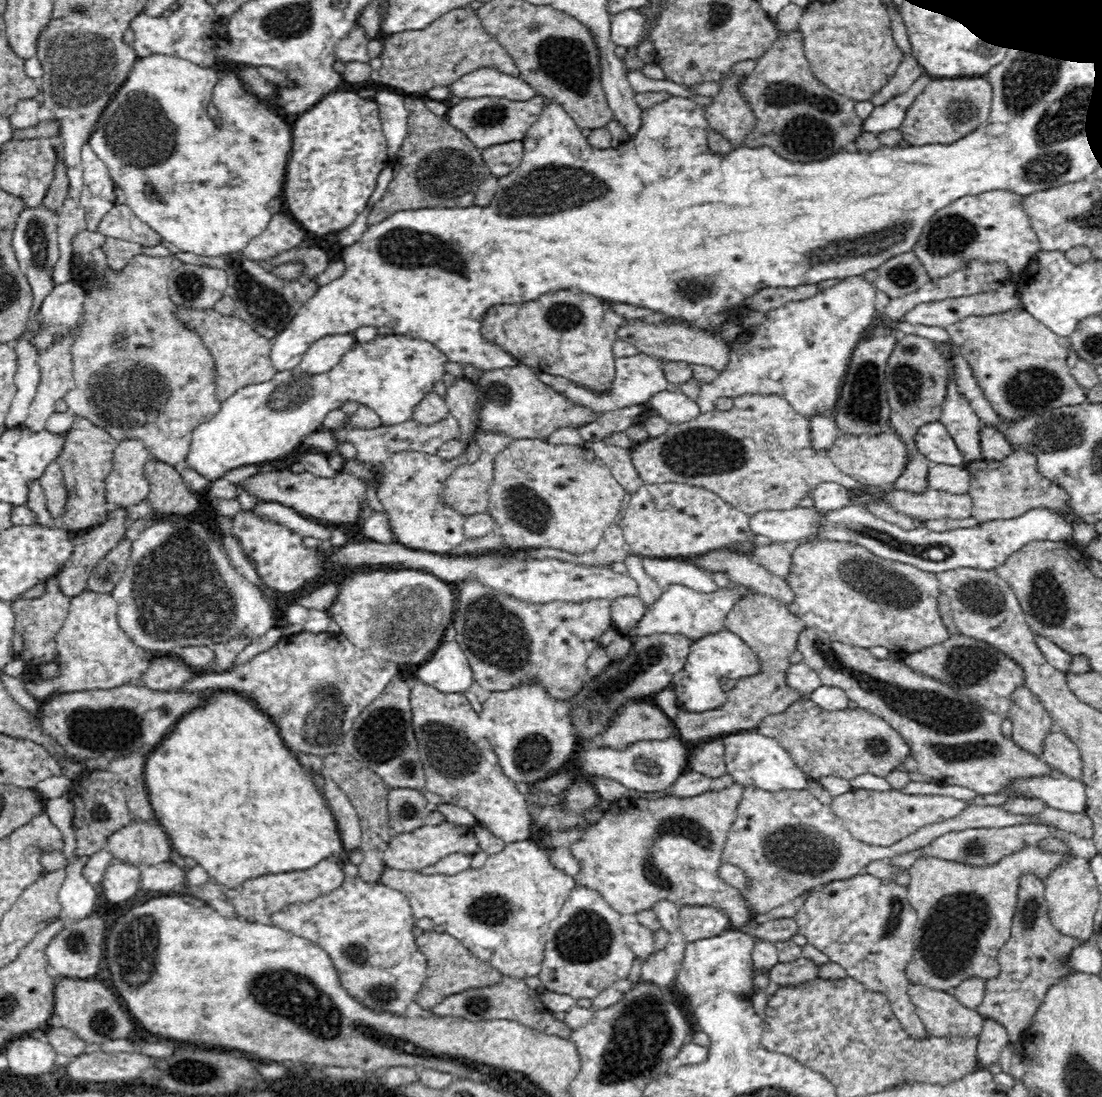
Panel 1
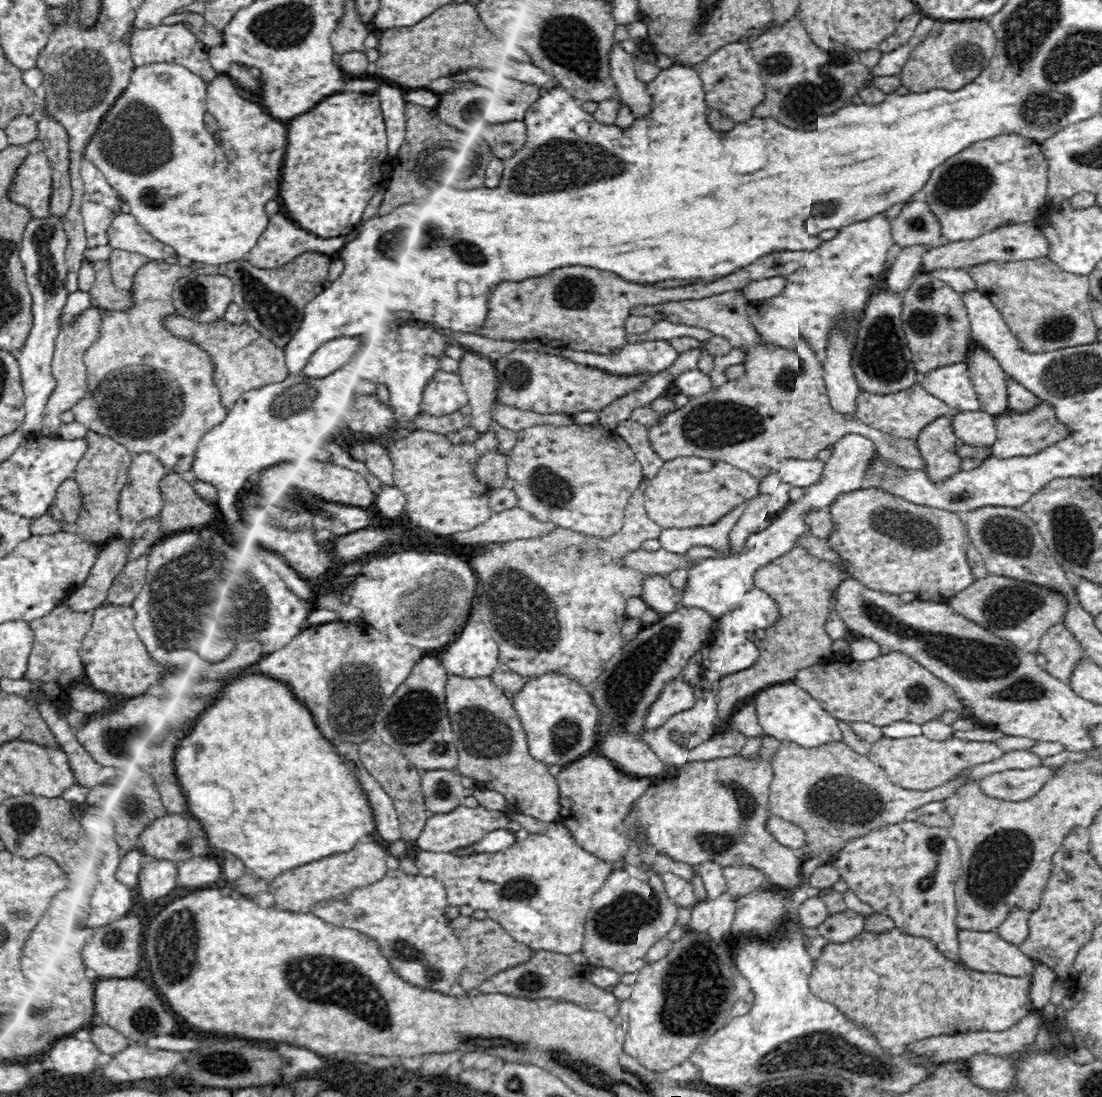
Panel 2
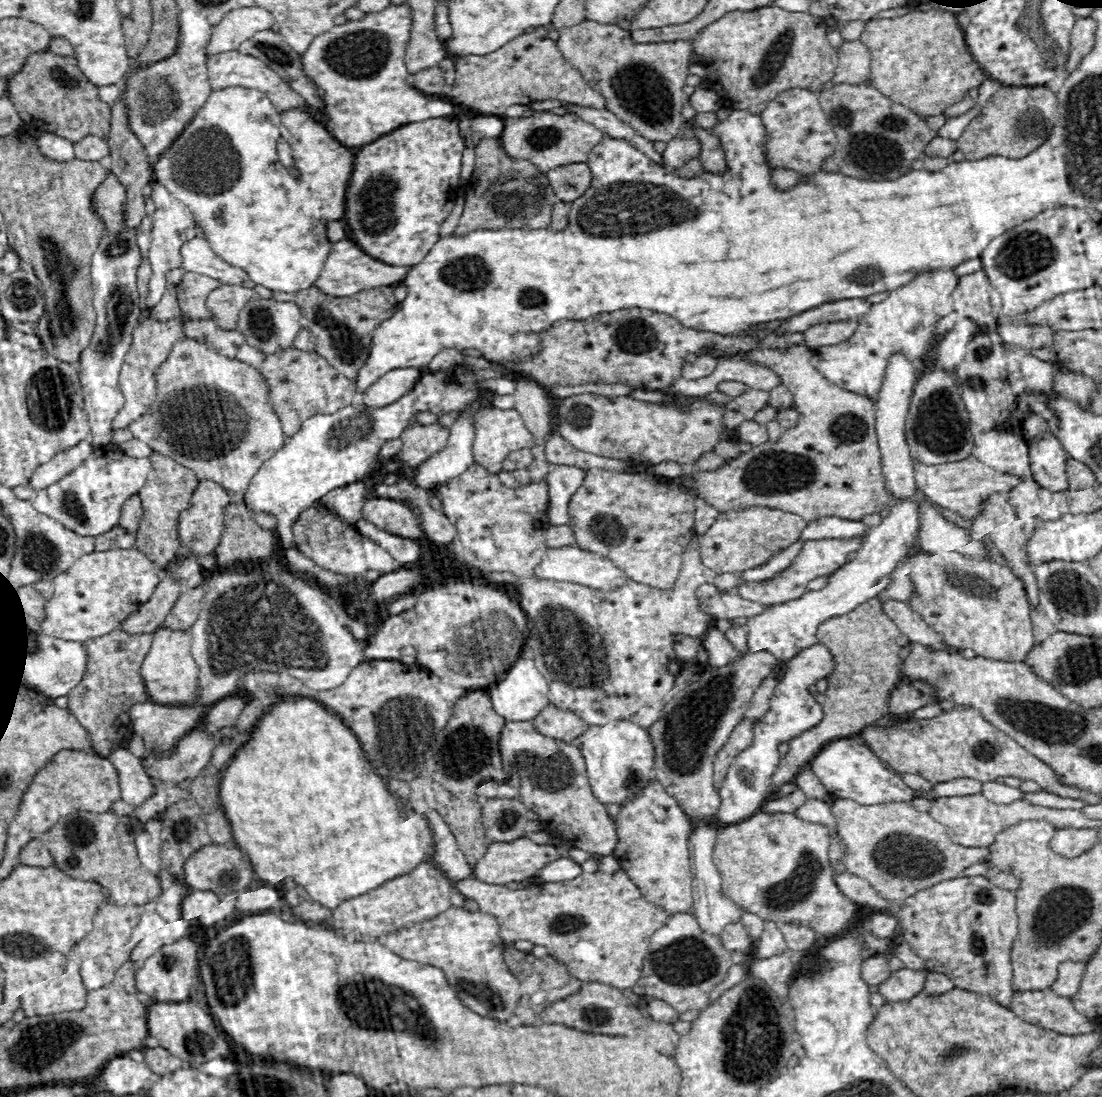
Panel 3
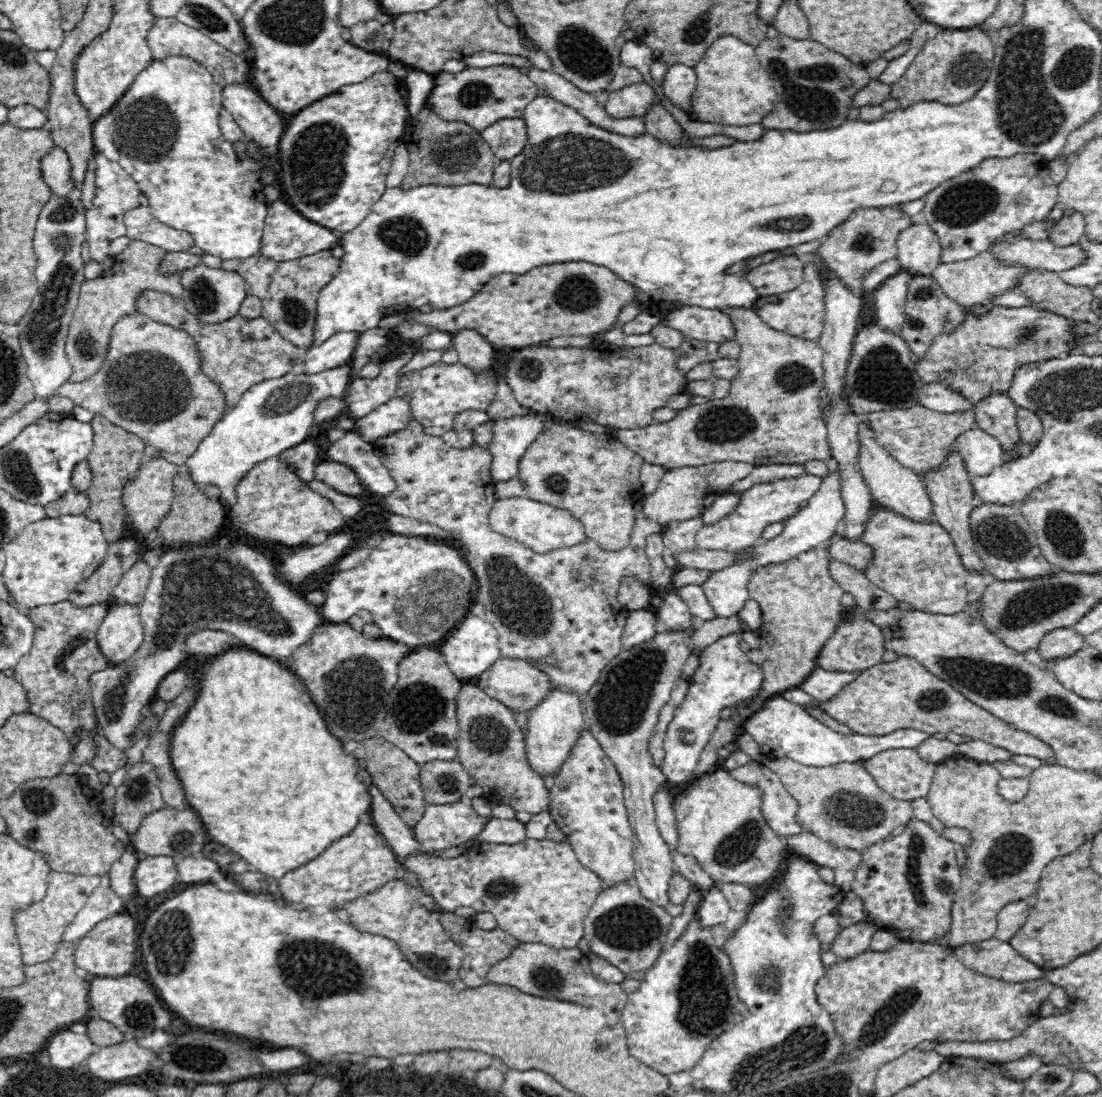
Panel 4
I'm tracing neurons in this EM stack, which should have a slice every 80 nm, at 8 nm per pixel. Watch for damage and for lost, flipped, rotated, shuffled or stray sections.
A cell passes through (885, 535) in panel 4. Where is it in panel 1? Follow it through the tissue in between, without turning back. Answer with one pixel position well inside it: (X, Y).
(840, 588)

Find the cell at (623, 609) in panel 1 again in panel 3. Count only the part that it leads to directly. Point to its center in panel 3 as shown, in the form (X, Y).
(722, 652)

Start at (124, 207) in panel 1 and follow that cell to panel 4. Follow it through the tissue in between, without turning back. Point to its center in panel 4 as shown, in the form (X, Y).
(142, 224)

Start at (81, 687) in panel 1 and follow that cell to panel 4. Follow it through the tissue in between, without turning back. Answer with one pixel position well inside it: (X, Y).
(122, 633)

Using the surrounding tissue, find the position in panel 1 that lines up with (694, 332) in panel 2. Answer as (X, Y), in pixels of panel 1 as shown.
(683, 360)

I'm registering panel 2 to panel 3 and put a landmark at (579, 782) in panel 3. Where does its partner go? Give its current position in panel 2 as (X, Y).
(517, 748)

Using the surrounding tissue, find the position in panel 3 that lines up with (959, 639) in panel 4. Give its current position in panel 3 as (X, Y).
(1025, 687)

